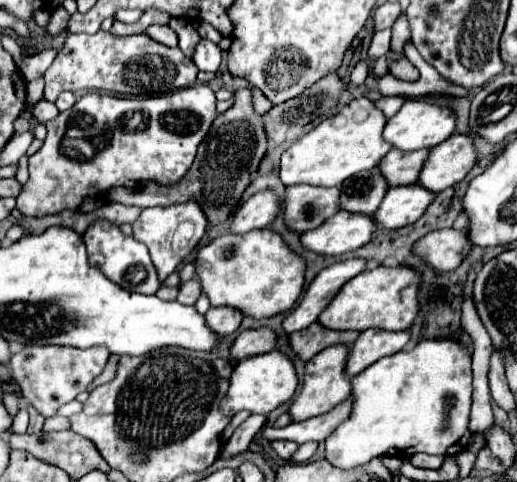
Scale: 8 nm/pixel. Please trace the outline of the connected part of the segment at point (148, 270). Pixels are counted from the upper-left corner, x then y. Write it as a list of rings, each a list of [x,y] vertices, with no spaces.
[[[107,219],[93,221],[83,233],[83,241],[87,245],[91,265],[97,265],[105,273],[105,277],[117,283],[119,287],[133,293],[143,293],[143,295],[155,295],[157,289],[161,287],[157,279],[157,271],[149,259],[147,247],[135,237],[125,237],[115,223]]]

